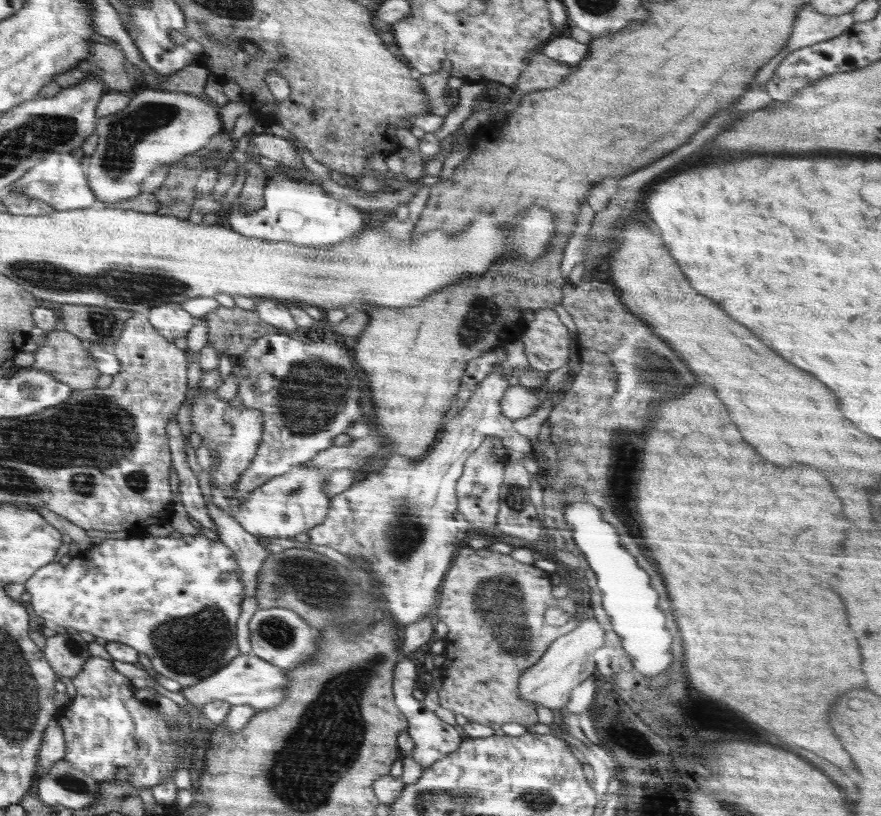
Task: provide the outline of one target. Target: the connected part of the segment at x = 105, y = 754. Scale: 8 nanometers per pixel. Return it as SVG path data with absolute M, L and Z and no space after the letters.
M91 656L68 684L73 697L58 720L64 732L66 762L97 781L114 780L117 769L126 768L130 786L138 793L154 788L164 778L173 778L180 764L180 746L174 741L178 738L172 736L174 725L168 725L156 704L134 698L134 686L112 668L112 662Z

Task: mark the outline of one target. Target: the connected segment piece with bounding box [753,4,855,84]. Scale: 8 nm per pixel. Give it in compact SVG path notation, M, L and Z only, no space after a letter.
M809 4L800 8L796 19L794 19L794 28L789 38L788 45L764 64L755 75L755 82L766 83L770 78L778 63L792 51L797 51L802 47L811 47L814 44L836 38L844 34L854 24L852 12L841 14L840 16L826 16L816 12Z

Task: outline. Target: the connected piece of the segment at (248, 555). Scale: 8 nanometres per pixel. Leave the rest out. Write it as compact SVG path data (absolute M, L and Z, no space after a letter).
M212 499L204 502L218 529L219 541L234 552L234 558L240 566L242 584L244 584L243 598L255 596L258 570L262 568L262 562L270 556L272 550L262 547L258 543L257 536L246 532L233 516L218 508Z

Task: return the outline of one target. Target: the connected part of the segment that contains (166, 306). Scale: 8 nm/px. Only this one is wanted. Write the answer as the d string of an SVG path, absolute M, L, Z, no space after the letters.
M179 302L164 303L151 307L146 312L146 316L150 325L169 342L178 338L186 338L195 322L190 313L182 309Z

